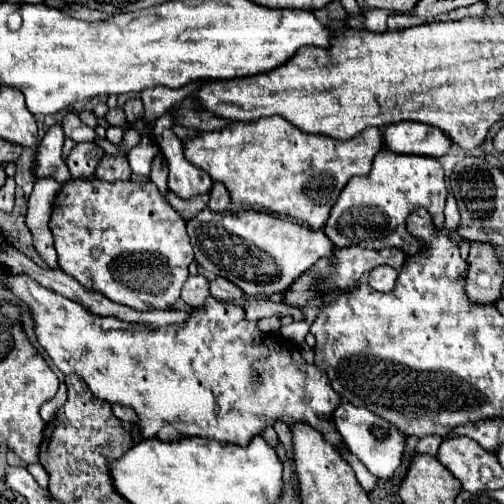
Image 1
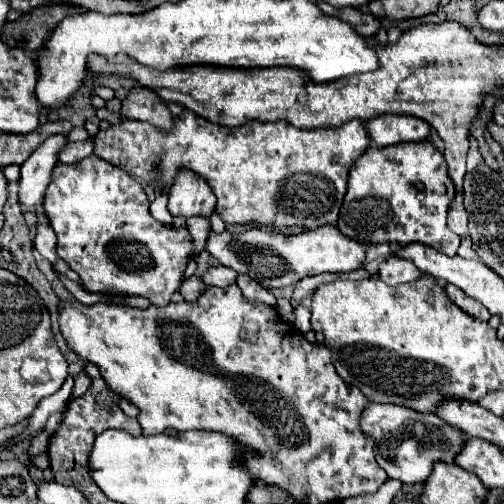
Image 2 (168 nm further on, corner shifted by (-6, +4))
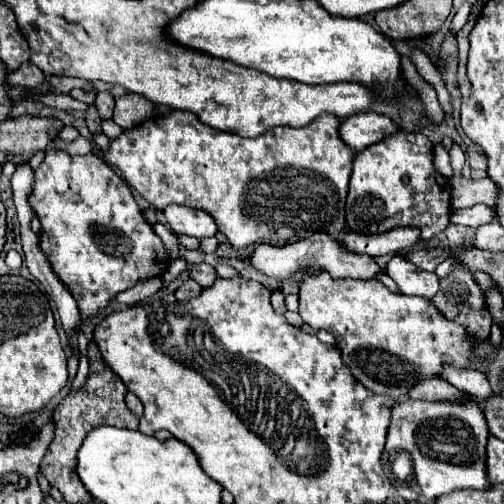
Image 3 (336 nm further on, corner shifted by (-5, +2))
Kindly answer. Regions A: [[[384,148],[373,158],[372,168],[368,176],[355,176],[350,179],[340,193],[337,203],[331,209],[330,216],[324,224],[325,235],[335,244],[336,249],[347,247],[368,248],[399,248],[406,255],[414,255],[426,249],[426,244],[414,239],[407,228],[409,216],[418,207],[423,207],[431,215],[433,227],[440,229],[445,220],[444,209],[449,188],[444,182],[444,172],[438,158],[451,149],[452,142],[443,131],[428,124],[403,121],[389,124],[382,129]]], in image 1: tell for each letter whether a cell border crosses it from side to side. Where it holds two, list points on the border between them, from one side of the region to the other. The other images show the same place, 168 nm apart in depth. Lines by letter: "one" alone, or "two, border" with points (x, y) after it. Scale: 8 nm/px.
A: two, border (384, 147), (399, 153), (431, 155), (437, 159)

